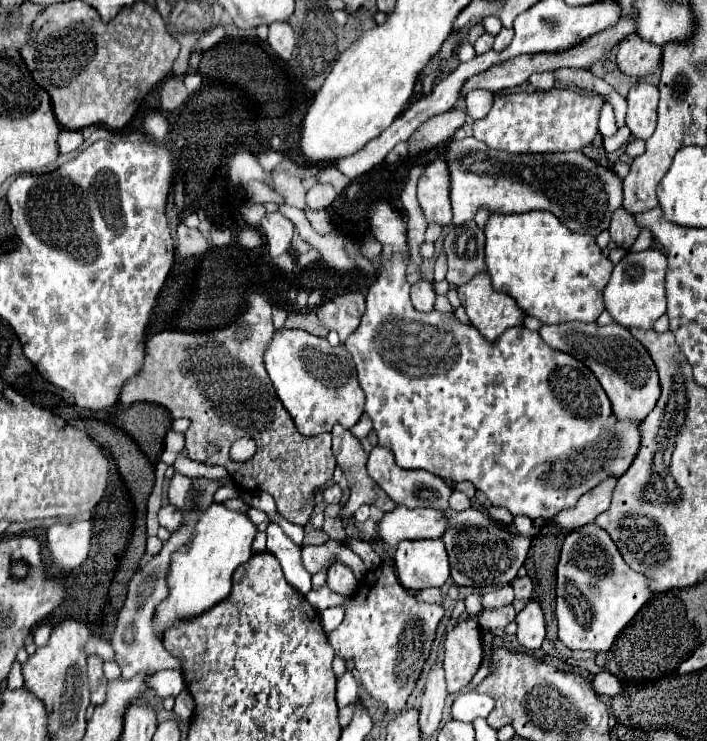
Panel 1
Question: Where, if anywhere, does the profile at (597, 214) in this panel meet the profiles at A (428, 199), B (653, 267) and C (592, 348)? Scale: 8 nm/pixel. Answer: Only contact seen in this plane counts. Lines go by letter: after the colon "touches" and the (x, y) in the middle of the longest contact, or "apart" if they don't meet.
A: touches (450, 186)
B: apart
C: apart

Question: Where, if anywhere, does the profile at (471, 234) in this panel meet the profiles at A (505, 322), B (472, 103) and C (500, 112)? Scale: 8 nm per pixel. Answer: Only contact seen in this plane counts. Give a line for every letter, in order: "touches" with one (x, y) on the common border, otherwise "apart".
A: touches (472, 278)
B: apart
C: apart

